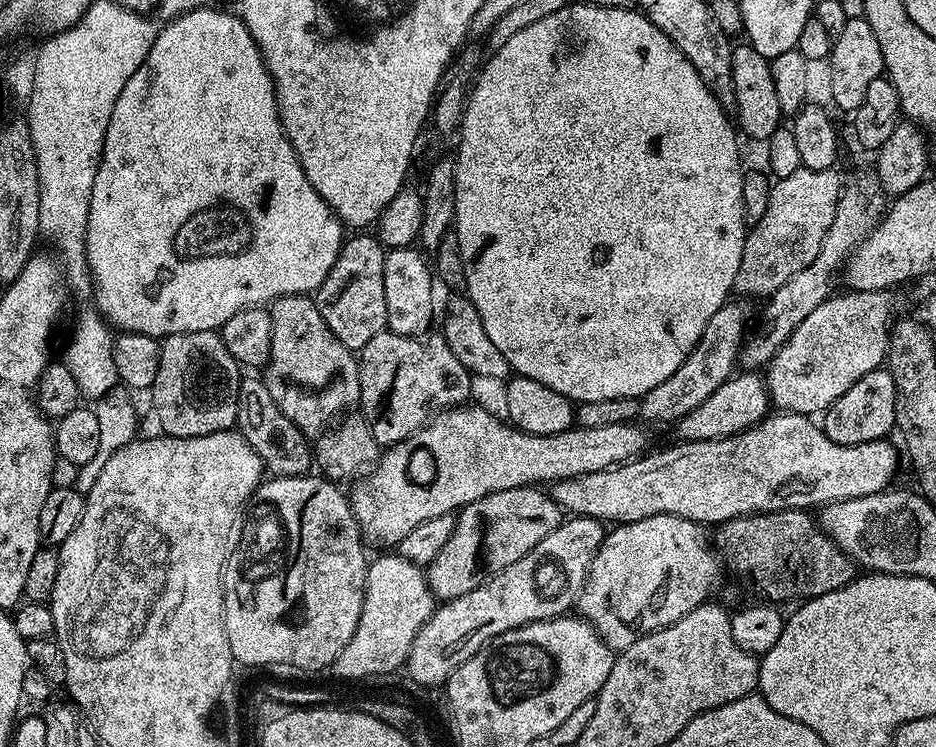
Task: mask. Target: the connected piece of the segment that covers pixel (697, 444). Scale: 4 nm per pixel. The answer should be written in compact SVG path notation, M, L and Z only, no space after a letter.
M796 412L769 414L759 424L736 436L676 442L673 448L649 451L627 464L617 464L614 468L569 480L557 480L551 485L550 495L565 513L588 516L601 522L612 520L616 524L629 524L654 514L674 514L696 524L719 526L738 516L784 512L787 508L812 510L812 507L815 509L839 500L862 498L866 494L885 491L895 481L892 479L896 476L896 448L888 444L887 439L846 446L829 438L819 423L812 423L816 422Z

